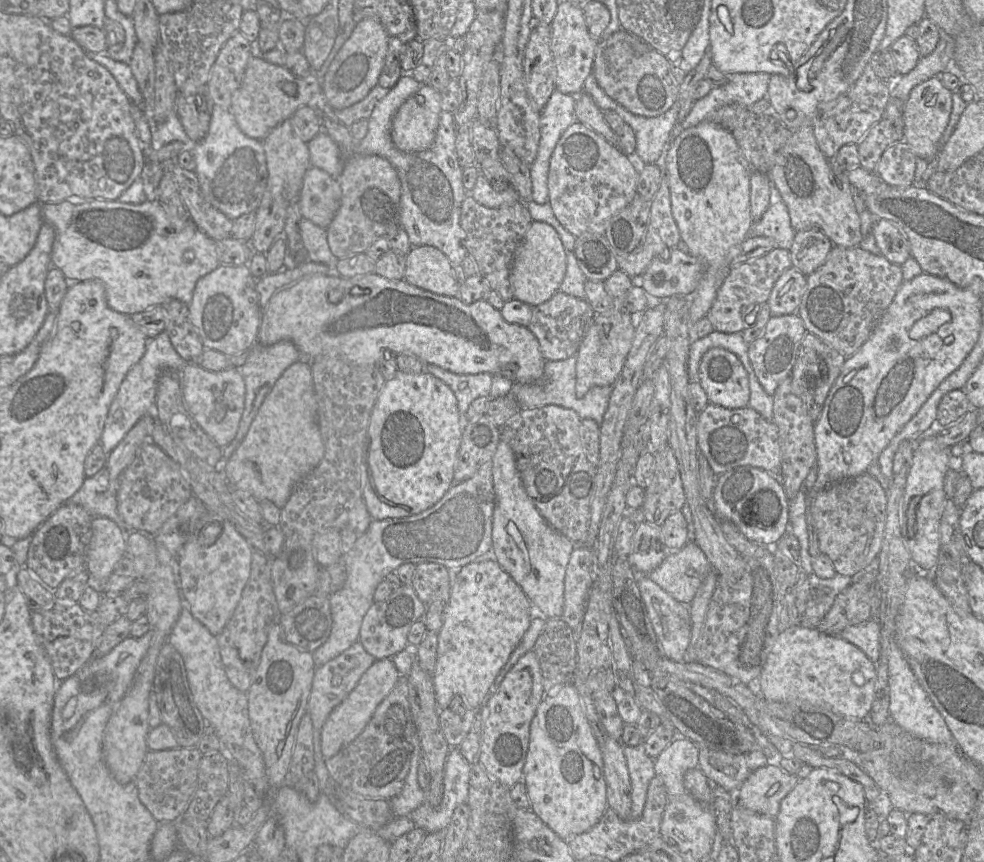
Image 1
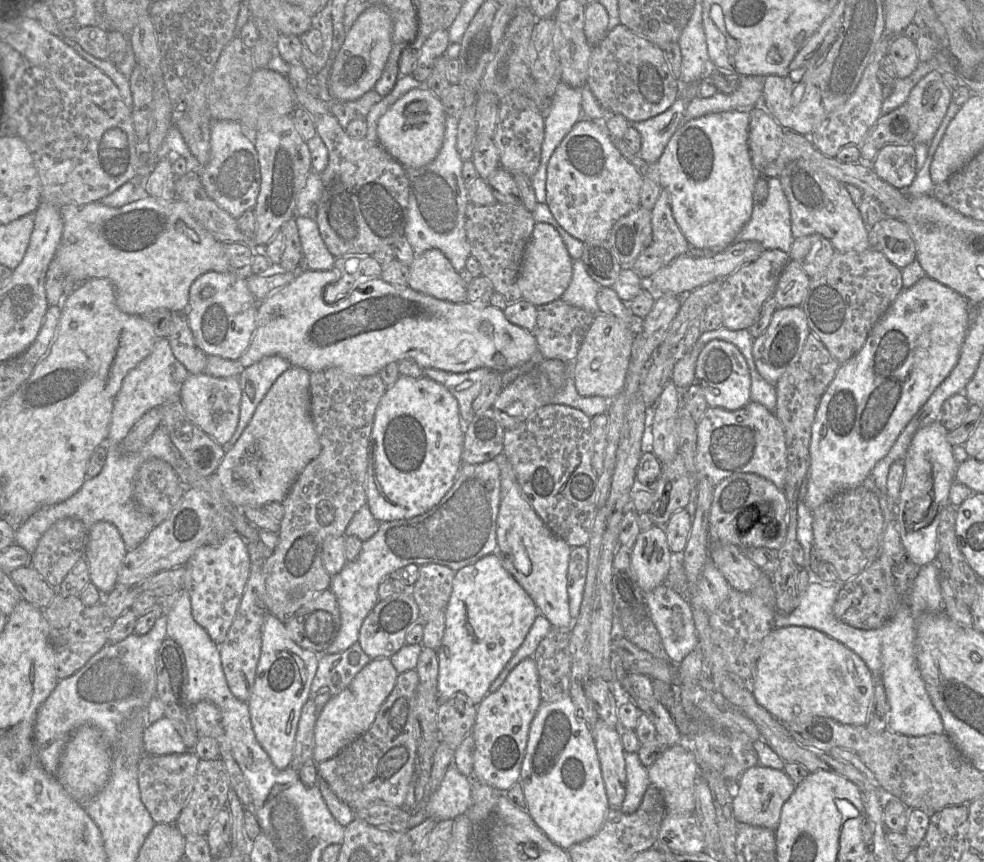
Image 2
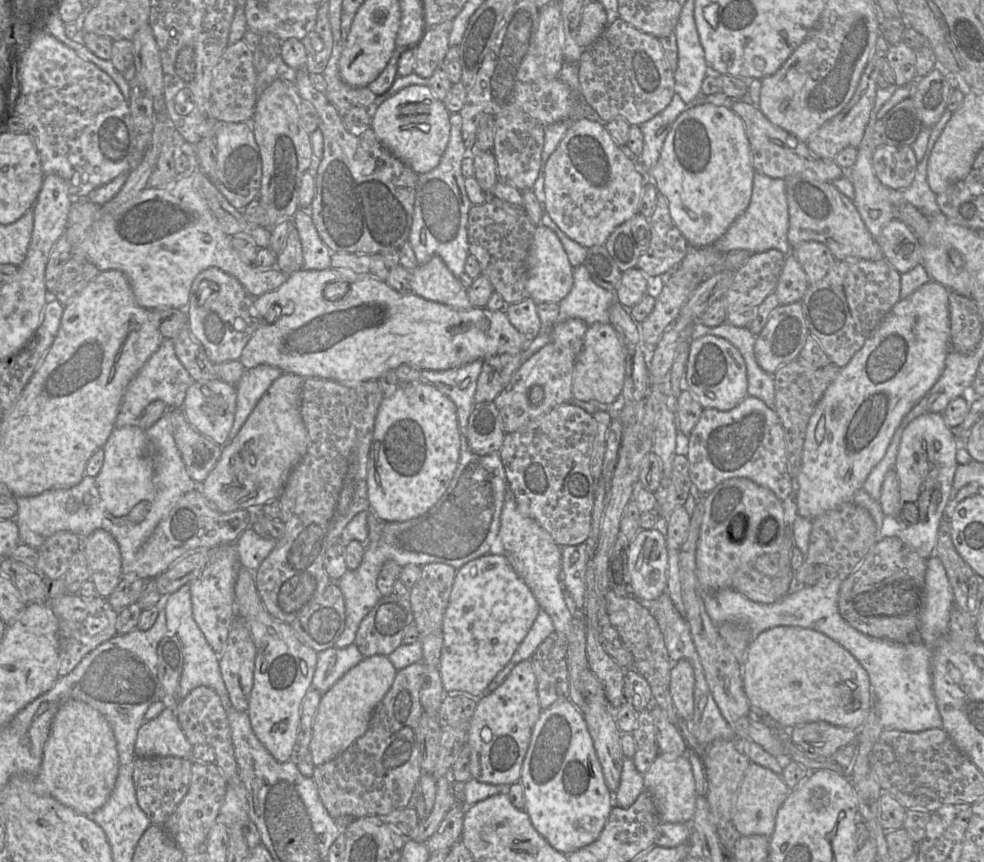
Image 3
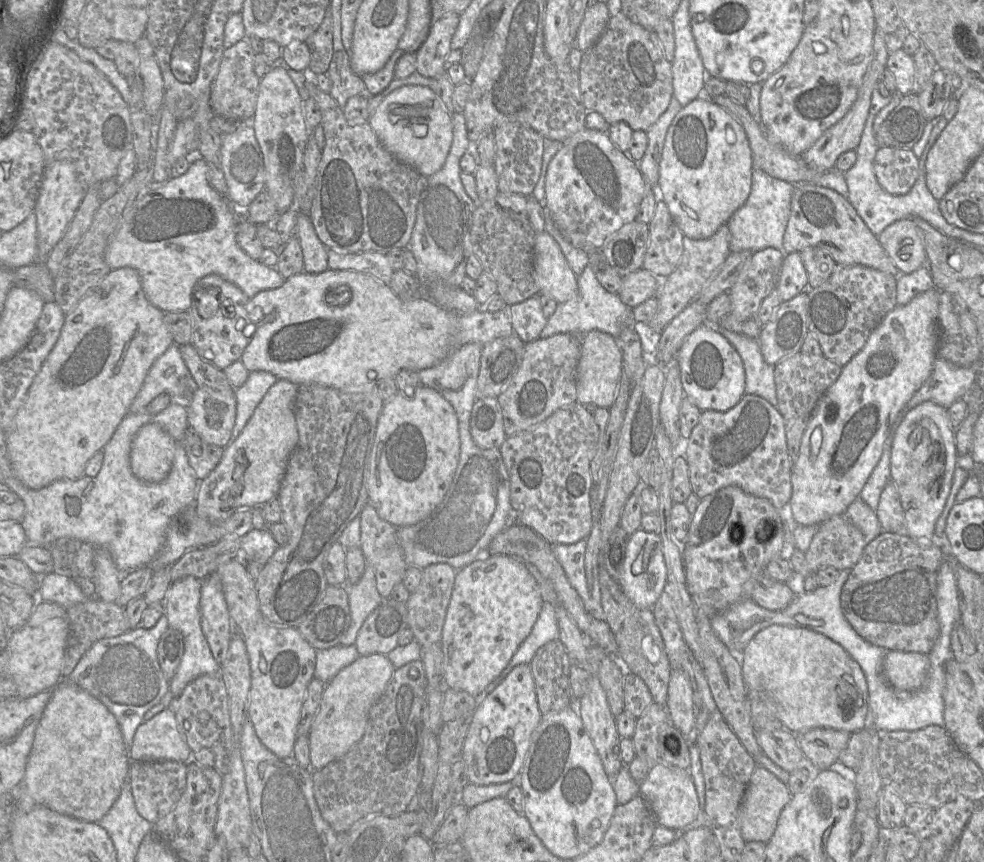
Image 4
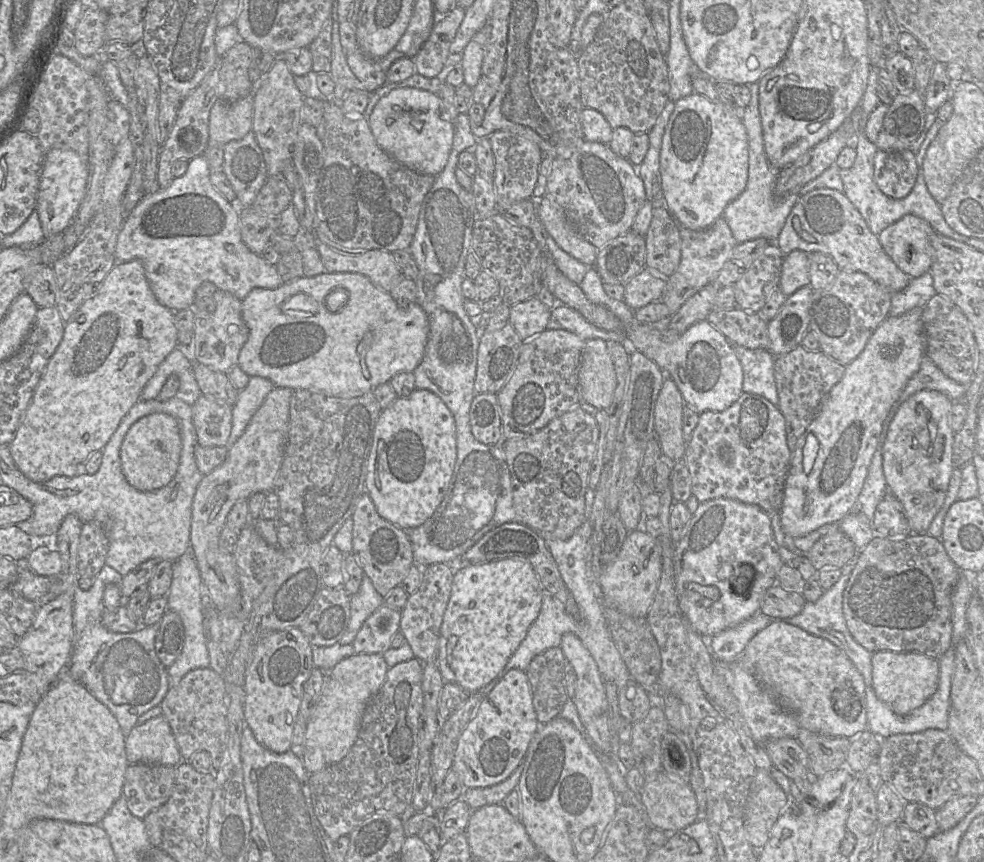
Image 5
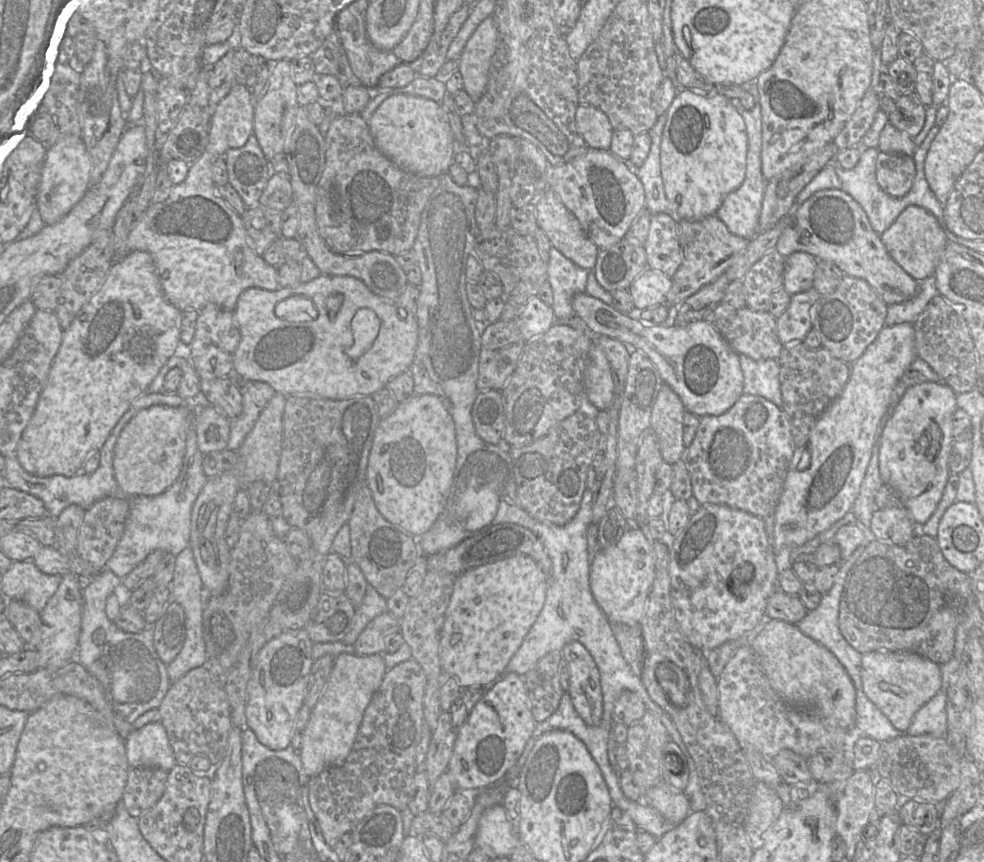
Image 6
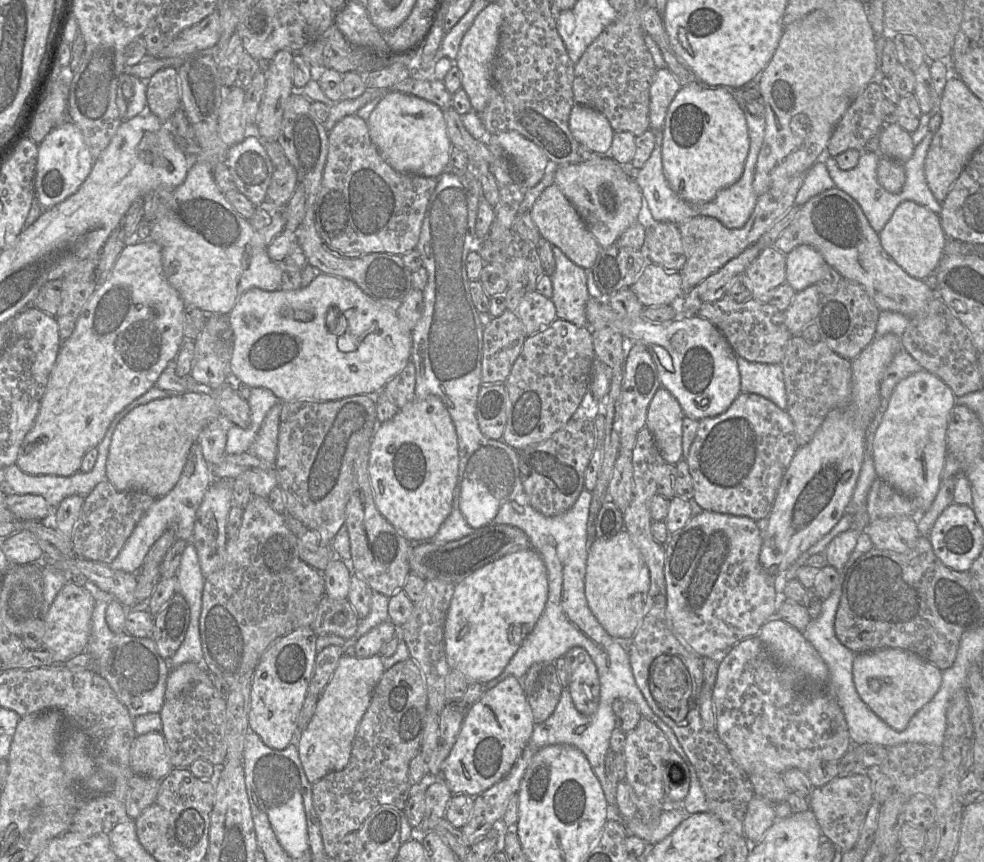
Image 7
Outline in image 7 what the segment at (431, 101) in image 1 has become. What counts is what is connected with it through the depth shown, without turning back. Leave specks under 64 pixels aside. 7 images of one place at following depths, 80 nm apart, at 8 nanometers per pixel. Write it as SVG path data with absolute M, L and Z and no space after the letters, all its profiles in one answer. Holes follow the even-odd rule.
M389 92L372 111L367 124L371 141L396 171L438 178L448 169L453 145L447 134L444 113L436 104L414 95Z

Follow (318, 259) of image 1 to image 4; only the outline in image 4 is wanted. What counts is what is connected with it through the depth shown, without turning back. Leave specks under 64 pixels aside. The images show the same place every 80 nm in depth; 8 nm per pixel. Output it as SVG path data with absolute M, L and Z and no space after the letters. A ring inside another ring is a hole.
M301 212L297 214L295 235L303 253L303 271L318 274L329 269L328 248L318 238L309 215Z

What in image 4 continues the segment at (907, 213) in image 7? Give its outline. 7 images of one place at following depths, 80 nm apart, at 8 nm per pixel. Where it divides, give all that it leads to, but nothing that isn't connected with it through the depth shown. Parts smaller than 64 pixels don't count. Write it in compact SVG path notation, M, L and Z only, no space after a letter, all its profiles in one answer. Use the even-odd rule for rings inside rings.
M912 218L895 221L883 230L878 240L902 274L927 264L927 254Z

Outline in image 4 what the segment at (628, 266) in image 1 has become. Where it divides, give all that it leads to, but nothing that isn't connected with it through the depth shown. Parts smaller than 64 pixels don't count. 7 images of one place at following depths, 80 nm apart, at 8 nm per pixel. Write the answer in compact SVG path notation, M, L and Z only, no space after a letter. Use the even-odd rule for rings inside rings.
M659 199L649 223L649 243L642 268L655 276L669 276L683 254L684 234L674 222L667 204Z

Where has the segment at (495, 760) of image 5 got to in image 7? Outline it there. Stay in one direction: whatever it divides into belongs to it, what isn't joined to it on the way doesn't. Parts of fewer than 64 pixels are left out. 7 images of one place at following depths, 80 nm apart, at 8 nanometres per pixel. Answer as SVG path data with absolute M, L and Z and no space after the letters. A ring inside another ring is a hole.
M508 676L487 689L464 716L457 740L441 765L441 775L449 790L476 797L500 781L528 744L534 726L522 680Z

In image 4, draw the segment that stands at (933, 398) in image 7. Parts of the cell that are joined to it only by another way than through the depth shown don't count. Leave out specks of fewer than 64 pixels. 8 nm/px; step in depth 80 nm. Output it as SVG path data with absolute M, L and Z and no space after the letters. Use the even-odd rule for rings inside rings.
M925 401L911 409L895 431L891 449L891 481L897 488L904 512L904 531L917 541L938 541L934 538L935 524L949 496L957 458L955 429L948 411L934 402Z

